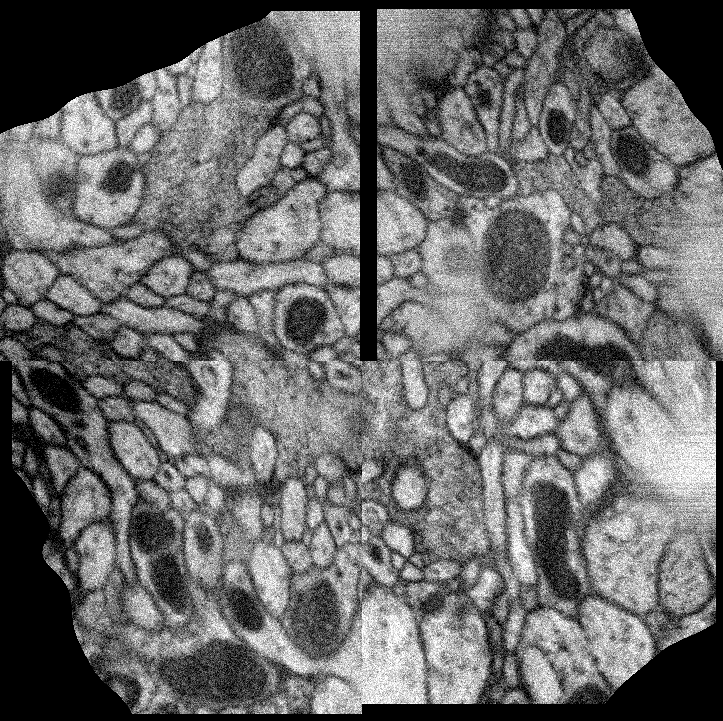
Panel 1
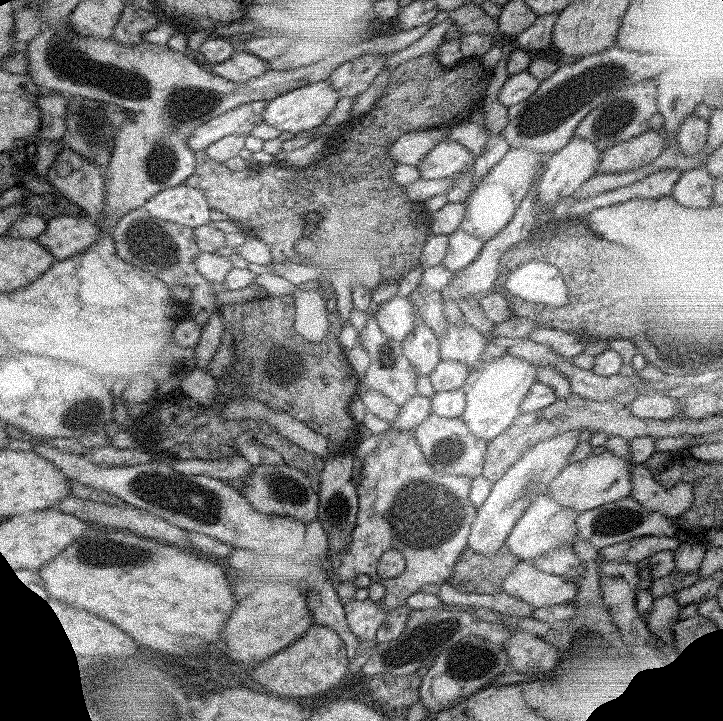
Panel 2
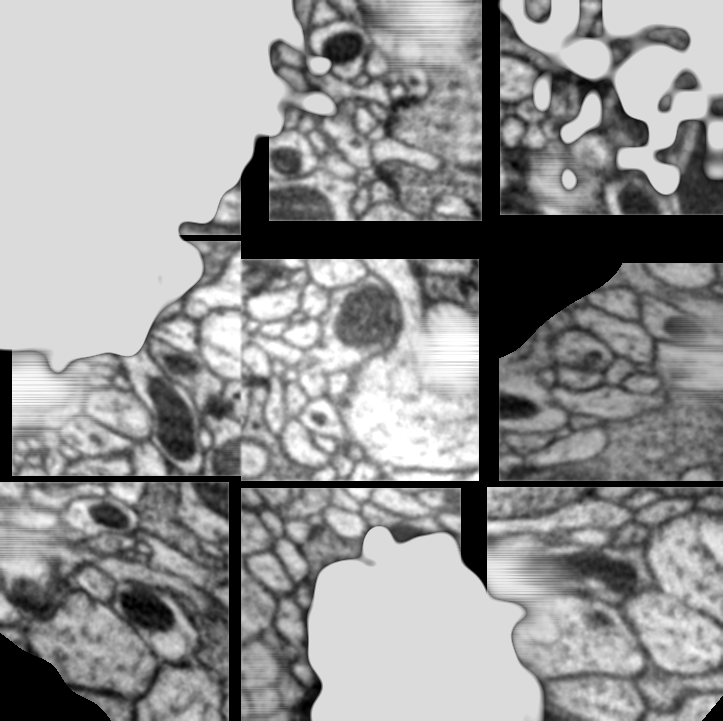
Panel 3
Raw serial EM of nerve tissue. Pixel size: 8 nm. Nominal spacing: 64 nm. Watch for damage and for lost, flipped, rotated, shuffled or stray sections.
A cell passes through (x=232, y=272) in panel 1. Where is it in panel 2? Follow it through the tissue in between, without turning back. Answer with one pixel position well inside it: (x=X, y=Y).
(x=464, y=343)

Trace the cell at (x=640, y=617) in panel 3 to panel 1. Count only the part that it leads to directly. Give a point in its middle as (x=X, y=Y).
(x=624, y=649)

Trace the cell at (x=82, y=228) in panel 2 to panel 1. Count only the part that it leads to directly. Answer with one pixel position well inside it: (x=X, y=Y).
(x=335, y=704)

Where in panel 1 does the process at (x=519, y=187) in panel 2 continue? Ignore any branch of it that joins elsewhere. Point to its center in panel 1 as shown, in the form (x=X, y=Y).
(x=168, y=278)

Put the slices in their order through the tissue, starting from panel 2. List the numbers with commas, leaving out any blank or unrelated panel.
2, 3, 1

